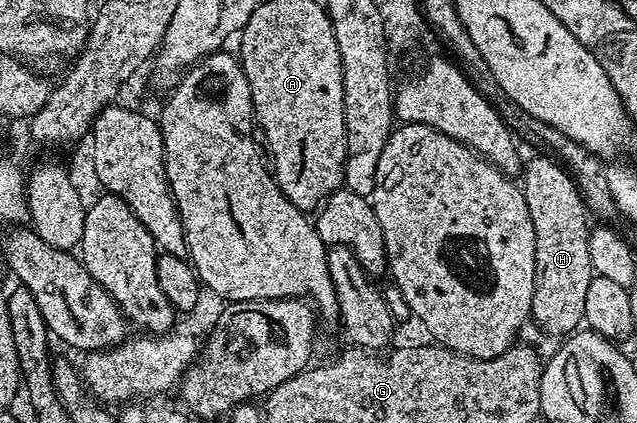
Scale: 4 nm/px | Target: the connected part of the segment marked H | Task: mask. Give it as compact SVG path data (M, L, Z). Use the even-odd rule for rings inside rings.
M546 153L534 156L535 159L525 160L524 174L520 179L522 196L528 205L528 217L532 217L530 229L536 245L530 314L533 322L538 322L540 330L550 335L569 337L583 326L584 299L589 282L595 276L590 256L592 223L589 223L586 203L574 176L557 158Z

